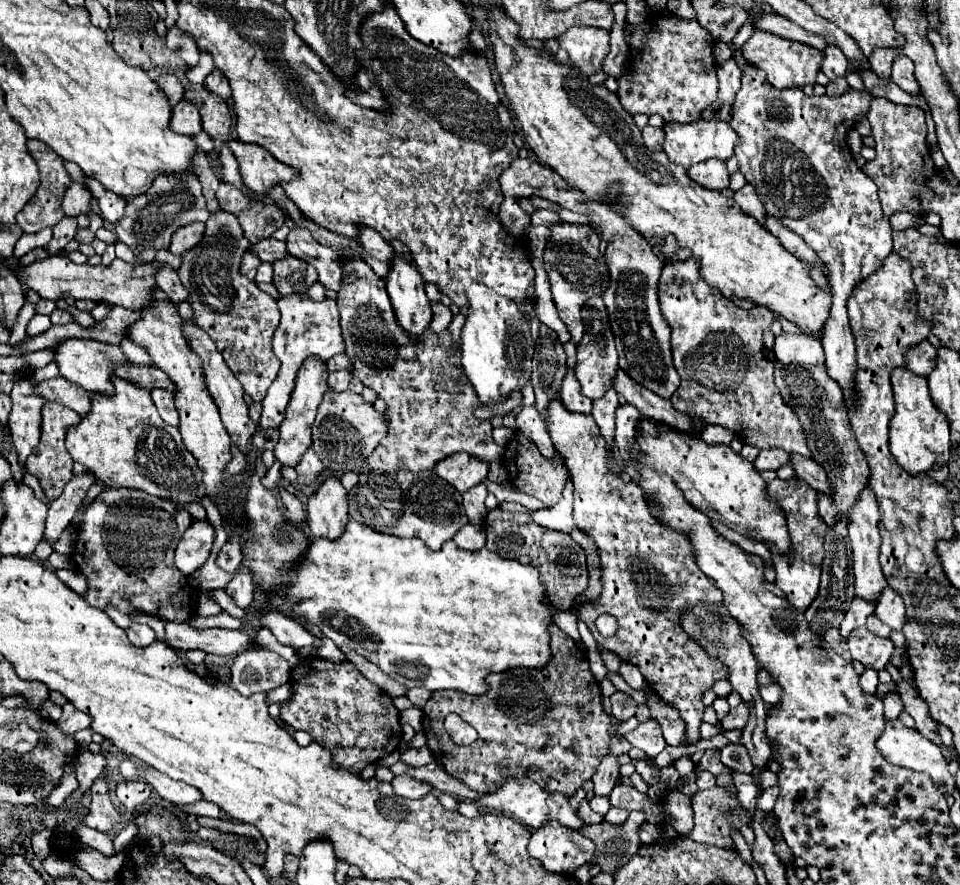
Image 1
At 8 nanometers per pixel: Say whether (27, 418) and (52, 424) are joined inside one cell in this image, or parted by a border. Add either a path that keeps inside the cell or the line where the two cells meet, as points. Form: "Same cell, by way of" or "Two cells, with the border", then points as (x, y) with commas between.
Two cells, with the border (46, 400), (41, 409), (42, 423), (39, 445), (37, 445), (37, 448), (26, 460), (27, 471), (35, 476)

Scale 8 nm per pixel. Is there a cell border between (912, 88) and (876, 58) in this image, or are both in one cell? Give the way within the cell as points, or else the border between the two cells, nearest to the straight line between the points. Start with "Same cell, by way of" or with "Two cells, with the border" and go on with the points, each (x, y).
Two cells, with the border (890, 78), (892, 64), (894, 63), (894, 60), (898, 58), (898, 56), (902, 52)

